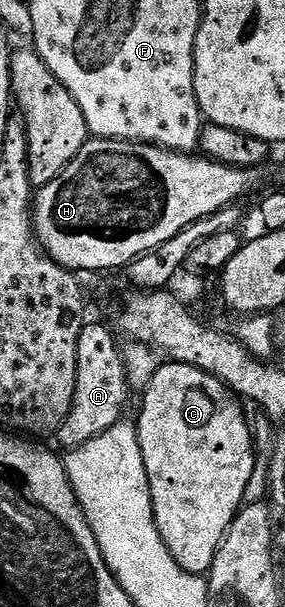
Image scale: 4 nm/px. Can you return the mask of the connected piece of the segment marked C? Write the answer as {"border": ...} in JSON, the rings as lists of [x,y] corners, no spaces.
{"border":[[[162,362],[143,389],[143,395],[141,417],[136,419],[135,426],[139,449],[143,449],[143,465],[147,465],[155,525],[177,564],[187,573],[204,576],[211,569],[215,553],[243,506],[243,493],[247,493],[251,473],[257,467],[253,427],[245,420],[242,400],[229,386],[211,373],[191,365]]]}

